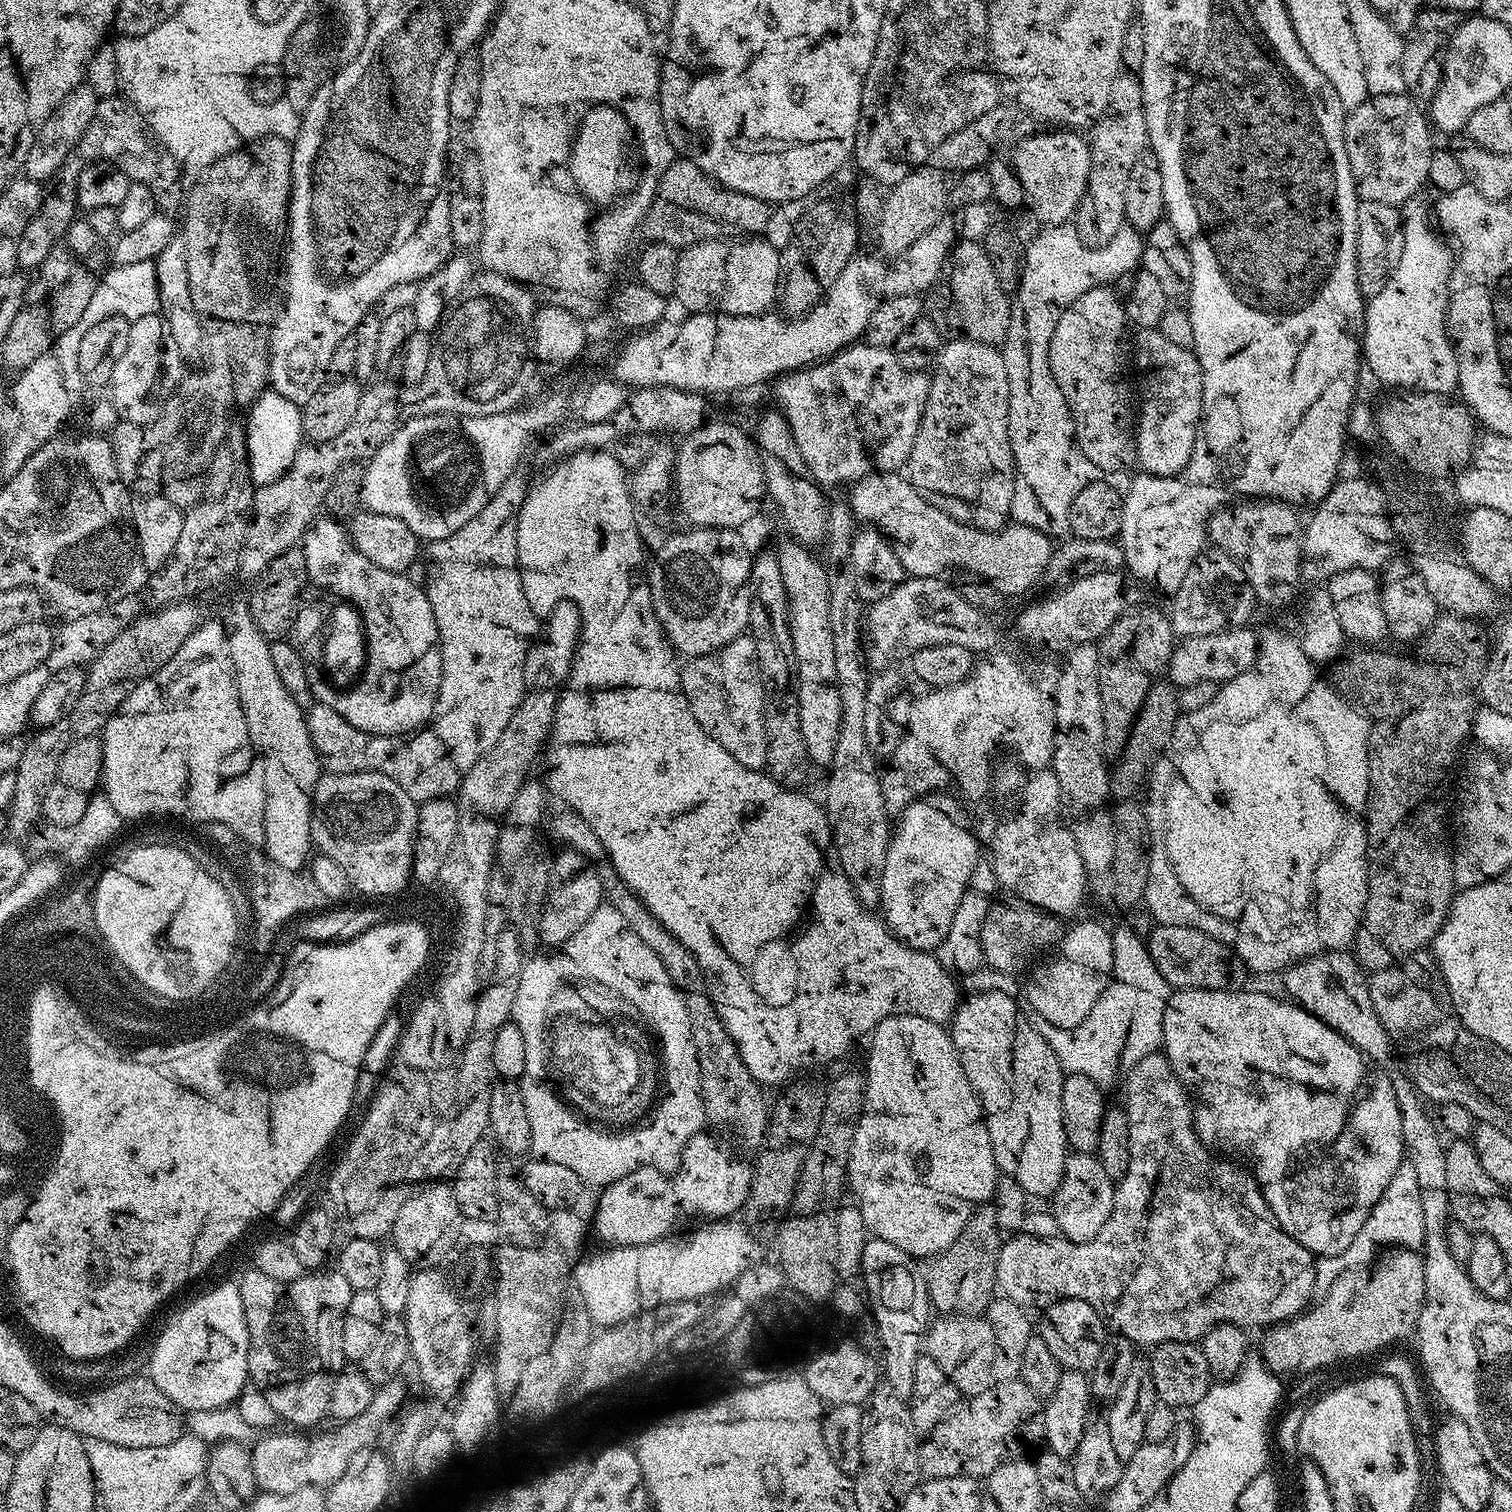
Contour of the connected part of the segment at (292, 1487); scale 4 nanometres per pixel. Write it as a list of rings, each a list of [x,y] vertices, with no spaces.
[[[397,1378],[379,1385],[372,1393],[366,1411],[358,1414],[358,1418],[337,1423],[333,1432],[316,1430],[311,1434],[301,1434],[296,1430],[284,1430],[288,1432],[281,1436],[261,1435],[264,1437],[260,1441],[257,1439],[250,1448],[257,1489],[270,1494],[294,1494],[303,1488],[324,1490],[329,1484],[338,1482],[342,1474],[346,1474],[346,1466],[350,1466],[350,1458],[354,1458],[358,1450],[383,1449],[384,1443],[387,1440],[389,1443],[395,1437],[398,1417],[406,1404],[402,1381]]]

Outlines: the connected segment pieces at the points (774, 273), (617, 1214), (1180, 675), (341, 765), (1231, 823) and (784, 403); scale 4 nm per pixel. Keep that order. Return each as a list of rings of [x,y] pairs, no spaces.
[[[744,238],[739,242],[704,240],[679,253],[674,300],[688,314],[719,314],[737,318],[765,315],[776,302],[779,261],[779,253],[763,238]]]
[[[701,1130],[686,1142],[680,1156],[680,1167],[671,1173],[670,1178],[654,1168],[639,1168],[626,1174],[626,1178],[618,1178],[618,1182],[609,1184],[599,1193],[594,1236],[596,1232],[601,1245],[621,1248],[662,1240],[673,1231],[672,1223],[679,1212],[704,1216],[700,1218],[715,1222],[735,1217],[743,1209],[752,1181],[752,1168],[735,1160],[706,1133]]]
[[[1251,627],[1227,628],[1218,634],[1202,634],[1201,636],[1185,636],[1173,647],[1172,657],[1166,669],[1166,676],[1171,683],[1175,684],[1177,689],[1186,686],[1194,686],[1194,682],[1214,682],[1217,686],[1230,678],[1238,678],[1250,666],[1254,666],[1256,654],[1260,651],[1260,641],[1257,633],[1251,632]]]
[[[314,702],[306,709],[308,733],[314,746],[316,756],[320,759],[320,767],[325,773],[350,774],[351,772],[381,772],[386,778],[394,778],[410,798],[418,802],[433,800],[439,796],[451,797],[459,789],[462,779],[461,769],[454,766],[448,757],[448,747],[436,737],[435,731],[417,730],[405,737],[402,736],[372,736],[369,732],[350,726],[344,718],[330,706]]]
[[[1272,712],[1272,716],[1260,716],[1256,724],[1216,724],[1216,728],[1208,728],[1208,736],[1200,740],[1200,748],[1196,748],[1196,752],[1192,752],[1192,756],[1184,760],[1184,780],[1176,784],[1176,792],[1172,792],[1172,804],[1168,804],[1168,828],[1172,828],[1172,832],[1168,832],[1168,837],[1164,839],[1168,861],[1172,864],[1178,882],[1182,882],[1186,894],[1190,894],[1190,898],[1194,898],[1196,904],[1208,909],[1211,904],[1220,904],[1220,900],[1232,900],[1232,896],[1240,896],[1240,892],[1248,893],[1248,888],[1256,888],[1256,892],[1272,892],[1272,888],[1280,888],[1280,892],[1284,892],[1284,896],[1292,896],[1296,904],[1310,904],[1314,896],[1314,874],[1322,858],[1328,856],[1338,842],[1346,823],[1340,801],[1333,796],[1326,779],[1329,772],[1328,749],[1324,747],[1322,738],[1295,712],[1289,716],[1280,716],[1280,712]]]
[[[857,342],[811,368],[785,375],[775,387],[779,411],[788,421],[805,472],[821,486],[851,486],[864,476],[881,472],[899,473],[907,465],[922,422],[929,383],[924,372],[904,369],[895,351]]]

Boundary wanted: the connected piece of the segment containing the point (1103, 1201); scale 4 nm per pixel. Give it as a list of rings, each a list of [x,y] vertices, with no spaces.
[[[1072,1152],[1069,1155],[1062,1182],[1058,1186],[1055,1196],[1050,1200],[1050,1211],[1058,1222],[1060,1233],[1070,1242],[1085,1244],[1090,1242],[1106,1226],[1114,1206],[1116,1186],[1110,1175],[1106,1174],[1105,1167],[1096,1154],[1090,1152]]]

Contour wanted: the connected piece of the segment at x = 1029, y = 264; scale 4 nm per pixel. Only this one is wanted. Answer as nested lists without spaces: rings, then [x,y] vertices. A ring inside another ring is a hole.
[[[1068,224],[1044,226],[1039,230],[1041,232],[1032,241],[1027,241],[1024,250],[1022,282],[1012,300],[1010,330],[1002,345],[1006,374],[1010,378],[1008,433],[1012,443],[1012,463],[1016,465],[1011,519],[1047,536],[1064,538],[1069,535],[1070,505],[1074,503],[1078,490],[1101,479],[1102,474],[1076,444],[1070,406],[1066,406],[1066,398],[1062,398],[1062,390],[1058,390],[1058,382],[1054,382],[1054,374],[1050,370],[1050,338],[1054,338],[1054,326],[1058,326],[1058,318],[1062,318],[1064,311],[1078,302],[1086,290],[1107,285],[1112,282],[1108,280],[1116,280],[1119,276],[1127,277],[1141,267],[1144,236],[1136,229],[1125,226],[1118,230],[1118,234],[1114,234],[1106,246],[1091,248],[1082,242],[1082,238],[1078,238],[1075,227]]]

